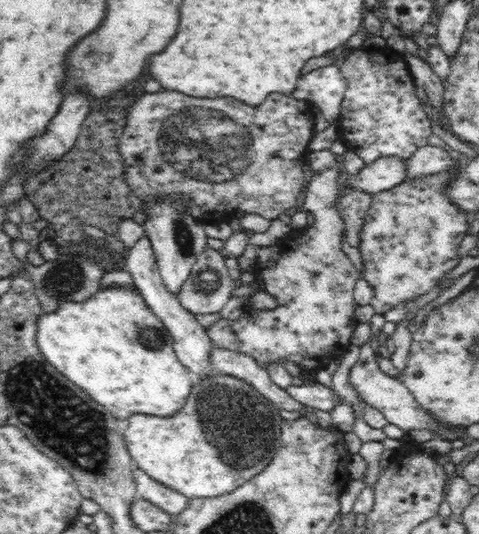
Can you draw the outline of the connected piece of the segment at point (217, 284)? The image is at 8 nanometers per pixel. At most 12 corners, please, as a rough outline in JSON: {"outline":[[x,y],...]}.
{"outline":[[208,245],[177,298],[193,315],[220,312],[234,280]]}

